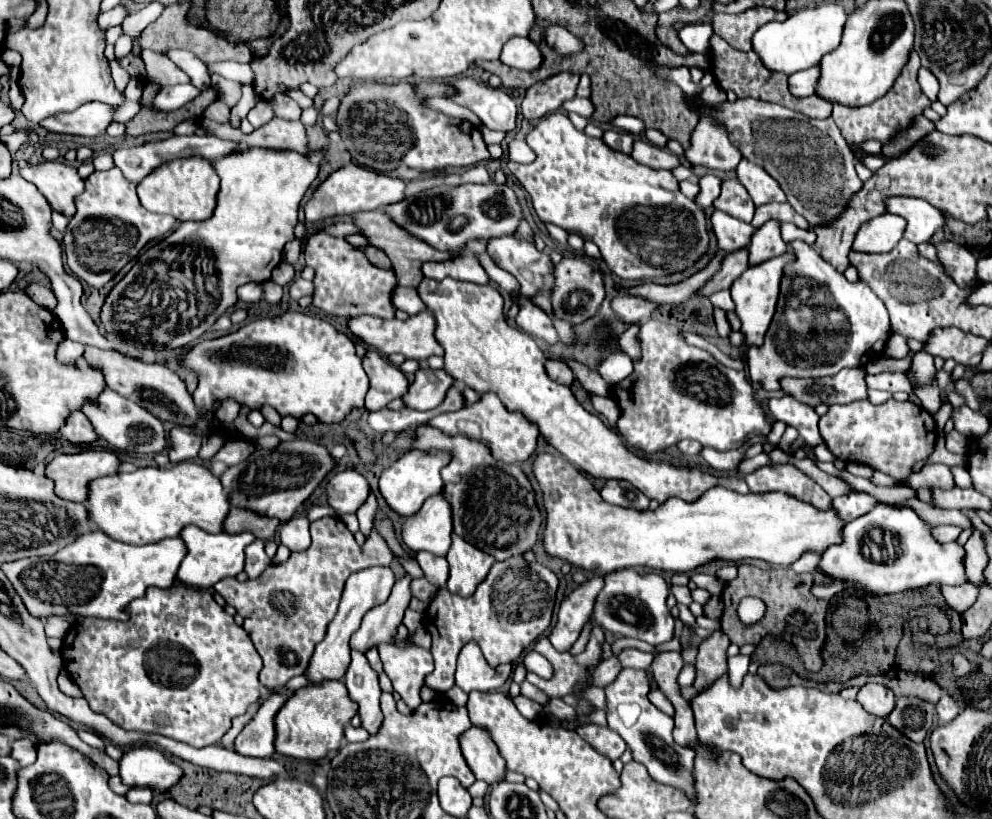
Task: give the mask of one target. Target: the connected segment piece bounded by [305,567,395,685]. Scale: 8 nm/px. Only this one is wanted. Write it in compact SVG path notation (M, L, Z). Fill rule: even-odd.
M369 567L369 569L353 573L347 579L345 591L343 591L343 597L341 597L341 603L339 603L339 611L337 611L335 619L331 621L325 639L315 647L315 653L313 653L313 657L309 661L309 667L305 671L309 683L317 685L317 683L323 683L323 681L343 679L345 673L347 673L347 667L349 667L349 659L351 659L349 637L359 629L361 617L371 607L381 605L383 601L387 601L393 583L395 583L395 577L393 577L393 571L389 567Z

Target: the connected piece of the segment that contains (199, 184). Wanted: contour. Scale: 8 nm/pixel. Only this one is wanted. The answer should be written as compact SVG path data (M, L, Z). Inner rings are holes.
M187 157L187 159L175 159L165 161L155 171L147 175L137 185L137 195L141 205L151 213L171 215L179 221L205 221L213 215L217 207L217 193L219 193L219 177L213 169L213 165L203 157Z

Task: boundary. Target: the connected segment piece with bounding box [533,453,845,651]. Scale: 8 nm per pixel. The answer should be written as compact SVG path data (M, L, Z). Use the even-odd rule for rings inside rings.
M537 453L533 459L533 475L539 483L543 495L541 507L547 515L543 531L545 553L583 567L594 575L561 603L557 625L549 635L549 641L557 651L569 651L577 641L593 611L595 597L604 586L604 577L611 571L647 567L653 571L687 573L713 559L761 559L771 565L789 567L805 553L821 555L827 547L843 541L841 533L845 521L835 507L821 511L783 491L741 495L715 487L695 503L673 497L655 511L639 513L603 501L589 479L561 455Z

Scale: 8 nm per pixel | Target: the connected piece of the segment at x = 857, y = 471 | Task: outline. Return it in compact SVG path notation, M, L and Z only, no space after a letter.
M848 462L846 470L854 476L863 477L866 479L870 479L874 473L874 470L868 465L857 462Z

